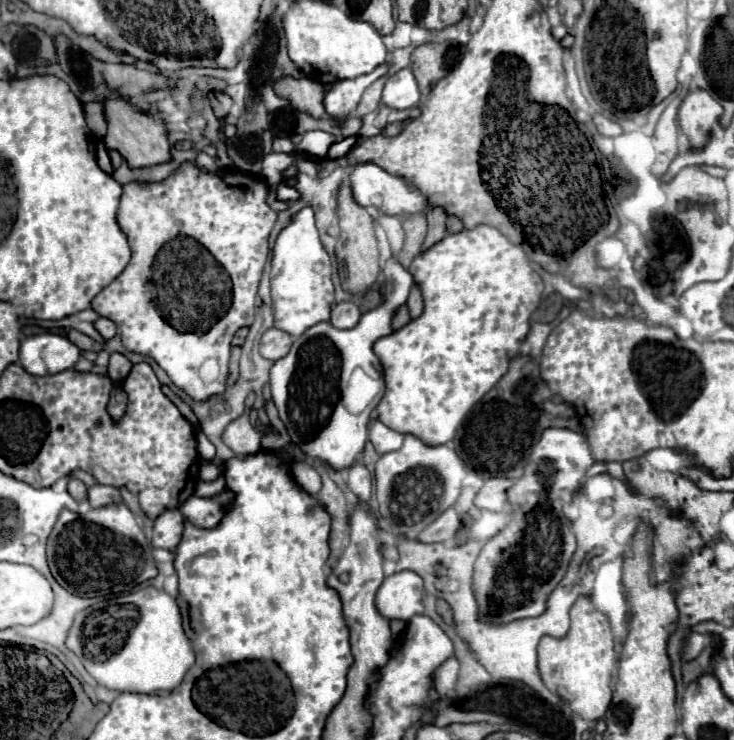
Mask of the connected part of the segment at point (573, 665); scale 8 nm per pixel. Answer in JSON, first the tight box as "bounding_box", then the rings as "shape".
{"bounding_box":[539,596,615,722],"shape":[[[587,596],[577,598],[577,602],[571,608],[571,628],[565,638],[543,638],[539,644],[539,670],[543,676],[543,684],[557,694],[561,700],[569,700],[569,706],[575,714],[579,714],[583,720],[595,722],[603,718],[605,710],[611,704],[611,674],[615,666],[615,650],[613,650],[613,638],[611,638],[611,626],[607,626],[607,618],[599,614],[591,600]]]}

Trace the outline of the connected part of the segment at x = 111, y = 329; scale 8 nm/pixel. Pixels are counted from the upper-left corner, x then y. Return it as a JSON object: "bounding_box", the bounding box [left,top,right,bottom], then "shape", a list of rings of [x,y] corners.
{"bounding_box":[95,318,117,340],"shape":[[[99,318],[99,320],[95,322],[95,328],[97,328],[97,332],[99,332],[105,340],[109,340],[109,338],[113,338],[113,336],[117,334],[117,326],[115,326],[111,320],[107,320],[107,318]]]}

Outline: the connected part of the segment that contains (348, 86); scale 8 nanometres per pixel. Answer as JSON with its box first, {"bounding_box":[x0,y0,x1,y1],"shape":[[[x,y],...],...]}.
{"bounding_box":[323,64,389,124],"shape":[[[383,64],[383,66],[377,66],[371,74],[363,74],[353,80],[339,80],[333,86],[329,86],[323,96],[325,114],[331,116],[333,120],[337,120],[337,124],[343,124],[345,118],[357,108],[363,90],[371,82],[375,82],[375,78],[387,74],[387,68],[389,68],[389,64]]]}

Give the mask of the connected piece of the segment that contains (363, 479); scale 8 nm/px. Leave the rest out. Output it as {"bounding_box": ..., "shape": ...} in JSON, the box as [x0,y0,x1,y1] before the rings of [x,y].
{"bounding_box":[349,464,371,502],"shape":[[[355,464],[349,468],[349,490],[359,498],[359,502],[367,502],[371,496],[371,474],[363,464]]]}

